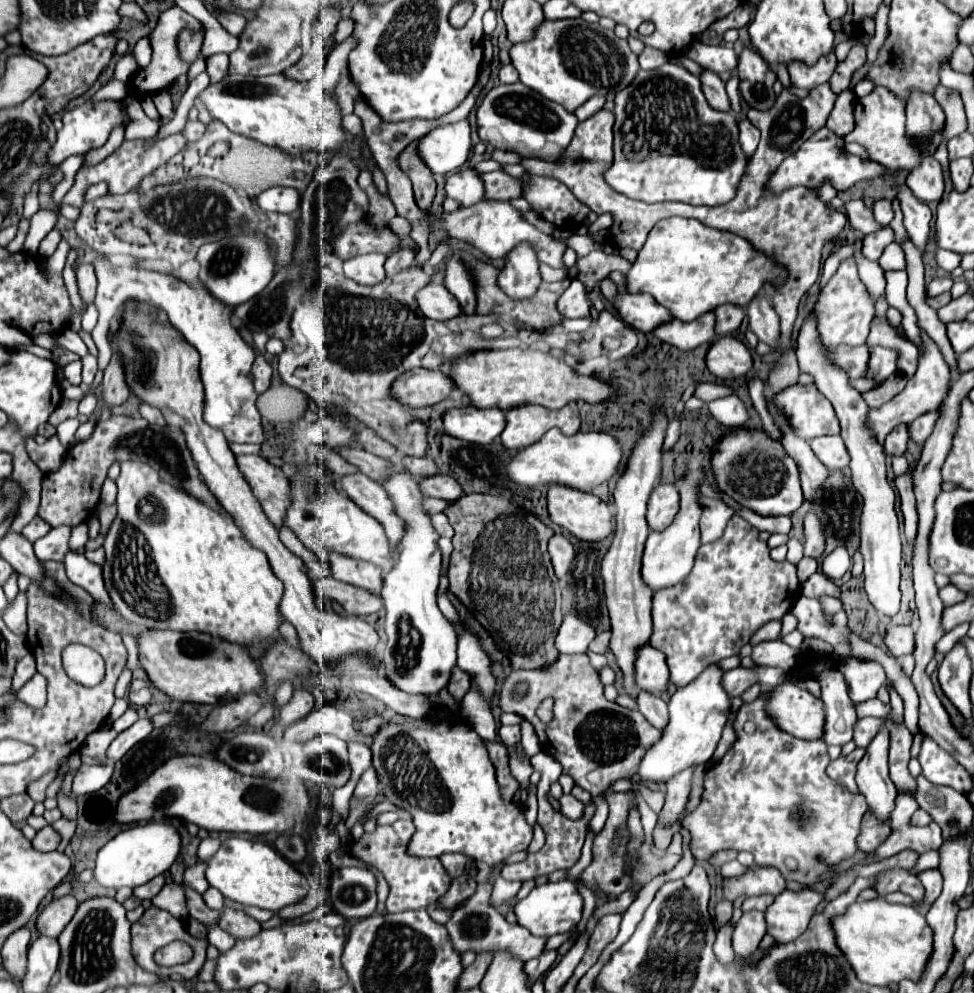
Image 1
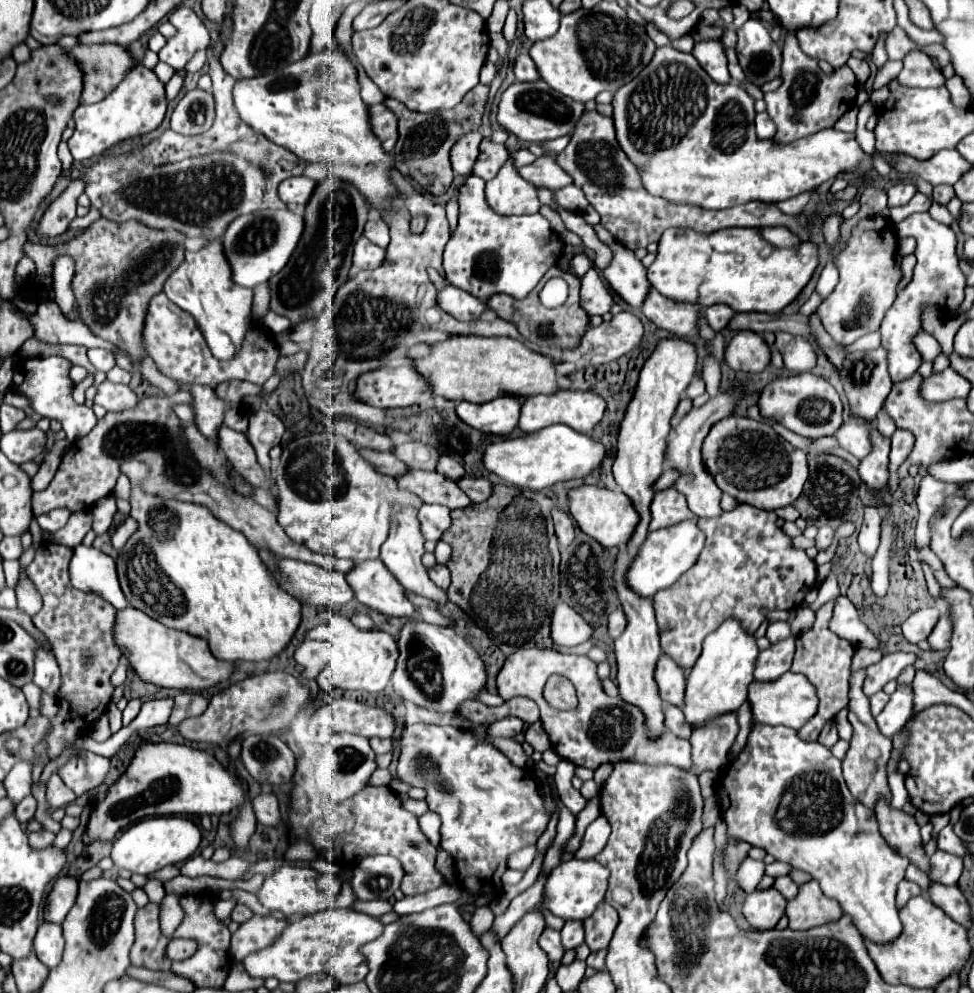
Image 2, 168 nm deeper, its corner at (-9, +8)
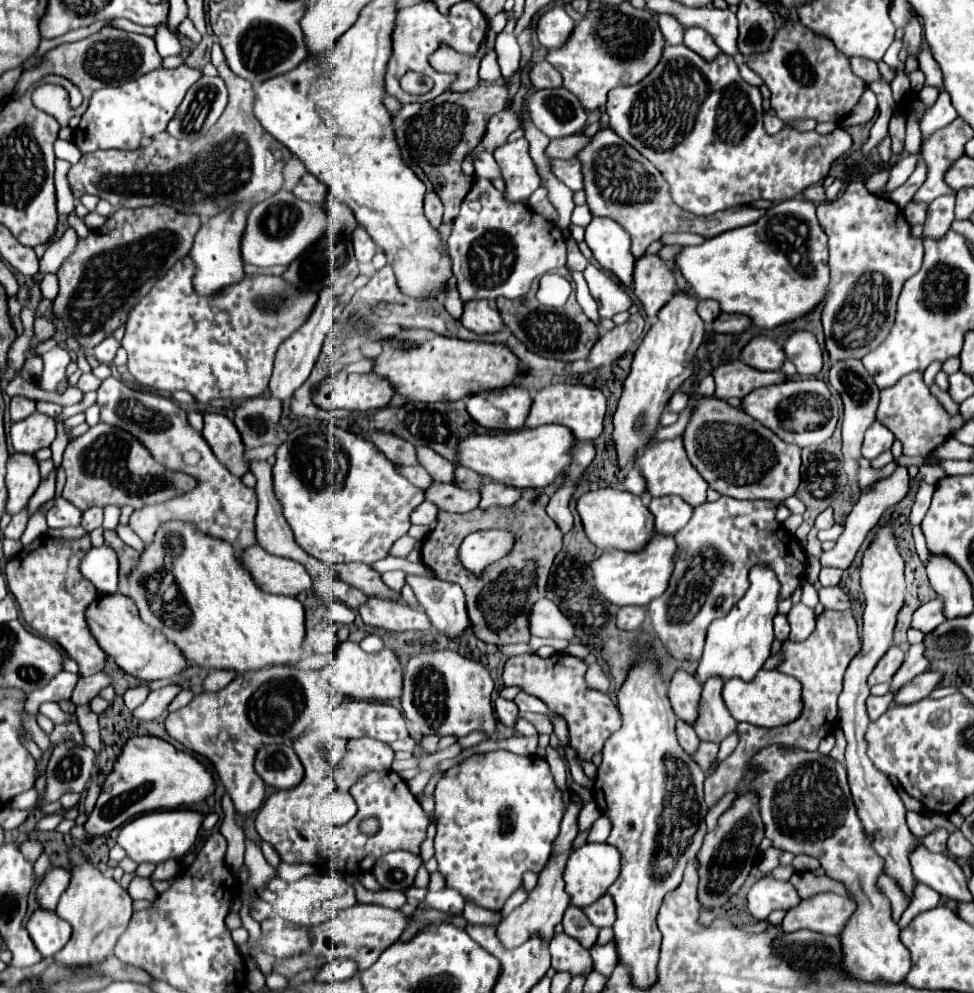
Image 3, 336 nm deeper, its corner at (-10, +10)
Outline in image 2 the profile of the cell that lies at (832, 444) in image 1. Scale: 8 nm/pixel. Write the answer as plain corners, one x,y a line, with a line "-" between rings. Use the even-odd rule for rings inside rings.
853,419
843,423
833,437
837,439
839,447
847,449
857,459
863,459
871,451
871,443
867,439
867,429
863,425
857,425
857,421
853,421

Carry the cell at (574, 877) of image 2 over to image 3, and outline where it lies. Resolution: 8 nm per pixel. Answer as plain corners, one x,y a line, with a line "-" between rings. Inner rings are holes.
586,843
584,847
576,849
572,853
572,857
568,859
568,865
566,865
566,871
564,871
566,891
572,897
572,905
586,907
586,905
594,903
616,881
618,873
620,873
620,851
614,845

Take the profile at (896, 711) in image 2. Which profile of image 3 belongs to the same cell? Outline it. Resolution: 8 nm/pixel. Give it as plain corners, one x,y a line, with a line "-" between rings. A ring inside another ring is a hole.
926,671
920,677
916,677
916,681
912,685
904,685
904,689
900,689
900,693
894,695
896,703
916,703
924,697
928,697
928,693
942,681
942,673
940,671

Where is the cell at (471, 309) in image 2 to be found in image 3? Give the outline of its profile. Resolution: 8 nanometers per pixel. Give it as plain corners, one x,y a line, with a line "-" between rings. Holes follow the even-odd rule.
468,301
464,305
462,325
478,335
484,335
498,333
504,327
504,321
494,301

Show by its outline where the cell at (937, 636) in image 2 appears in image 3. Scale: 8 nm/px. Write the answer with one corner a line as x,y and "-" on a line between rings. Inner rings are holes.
920,643
918,645
912,645
908,655
906,655
906,661
902,663
902,667
898,669
898,673
892,677
890,681
890,693
896,693
898,689
902,689
906,683
910,683
916,675
924,673
926,667
928,667
928,661
924,661
924,649
920,649

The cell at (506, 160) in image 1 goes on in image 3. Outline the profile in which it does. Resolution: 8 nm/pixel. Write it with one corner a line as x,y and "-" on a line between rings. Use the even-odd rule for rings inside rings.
584,133
566,137
560,141
550,141
548,155
554,159
574,159
588,143
590,143
590,137
586,137

